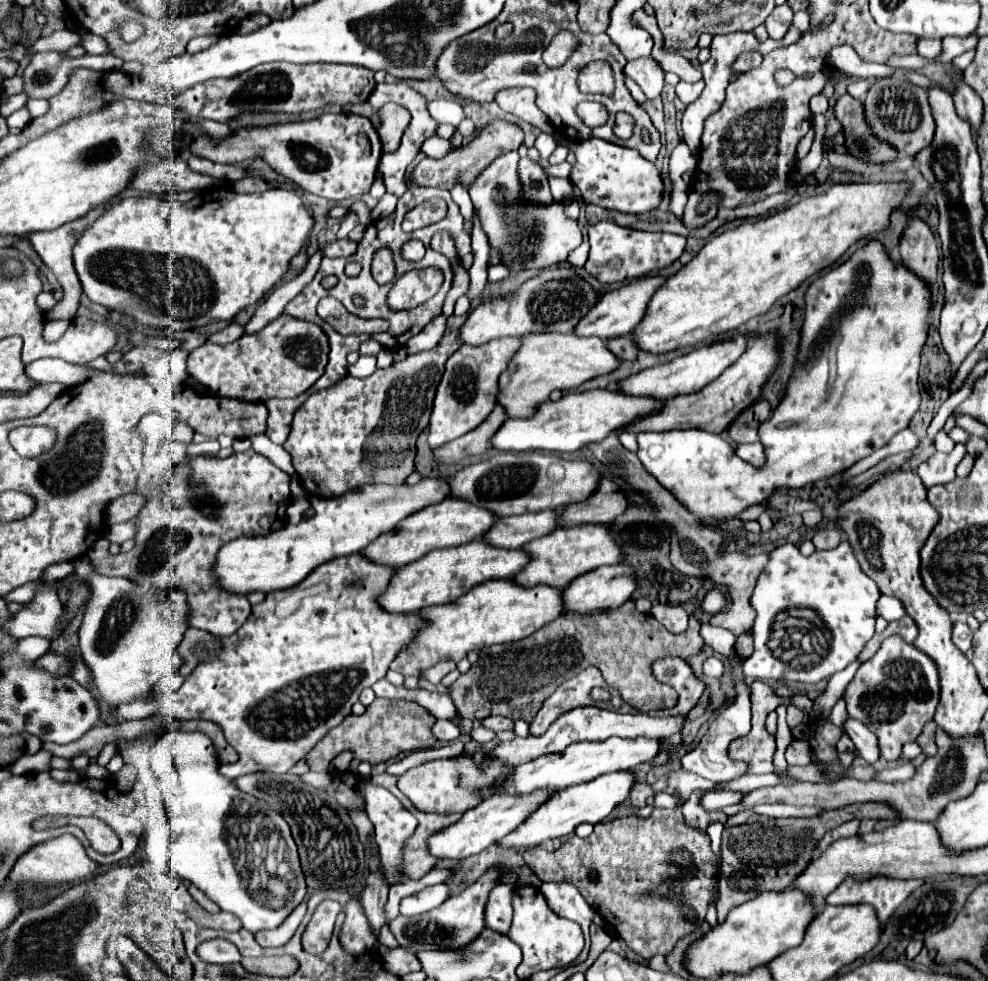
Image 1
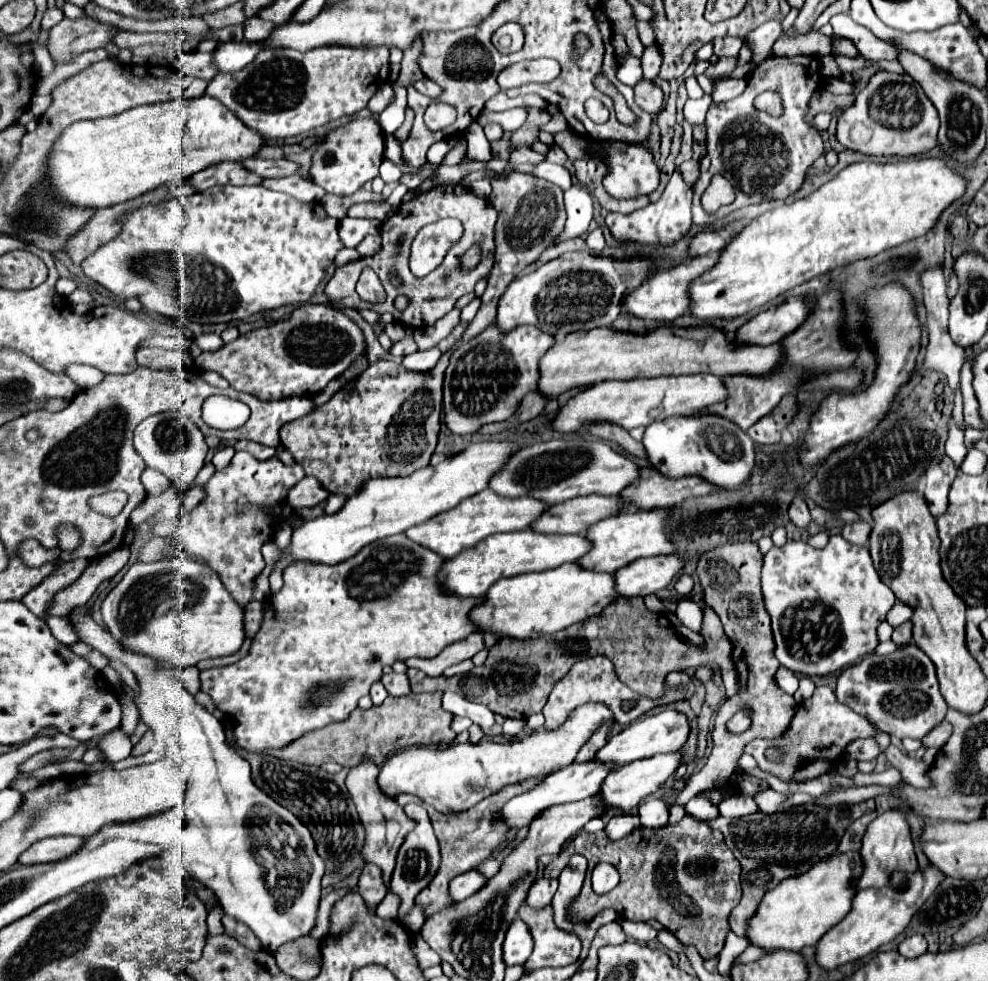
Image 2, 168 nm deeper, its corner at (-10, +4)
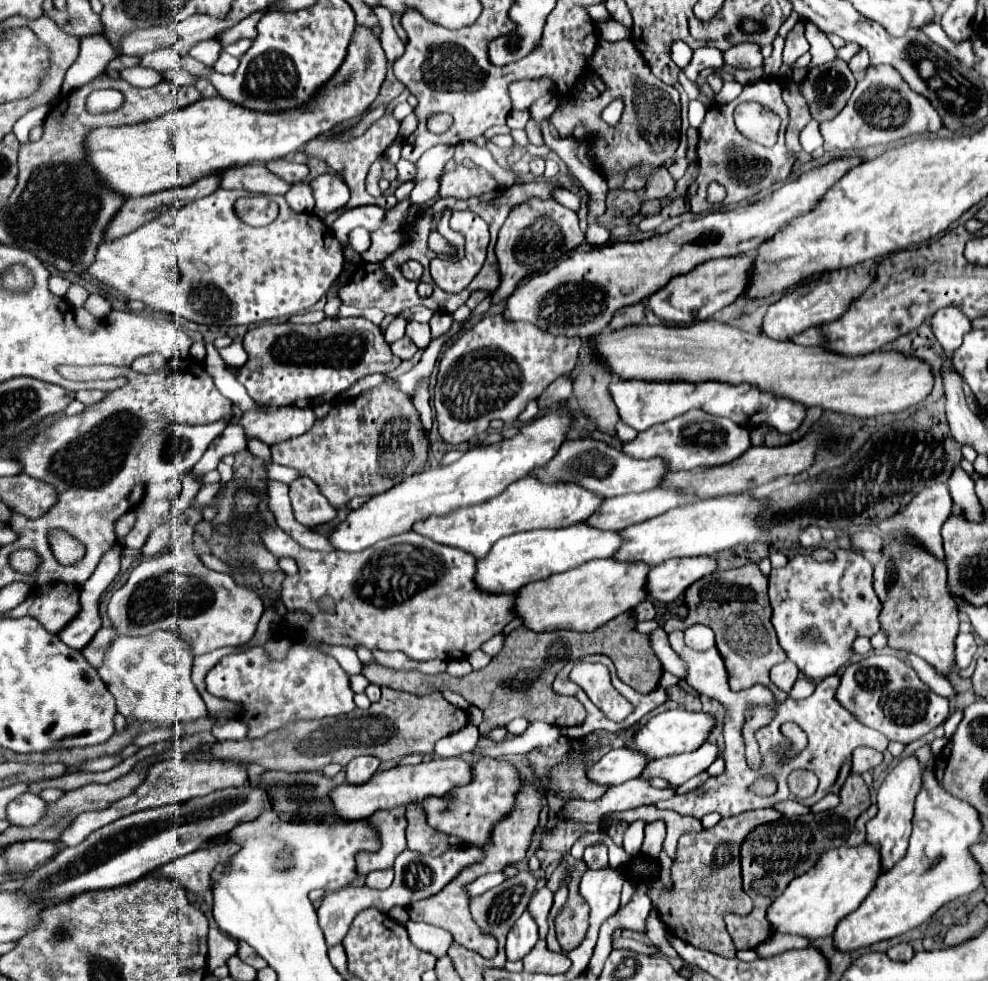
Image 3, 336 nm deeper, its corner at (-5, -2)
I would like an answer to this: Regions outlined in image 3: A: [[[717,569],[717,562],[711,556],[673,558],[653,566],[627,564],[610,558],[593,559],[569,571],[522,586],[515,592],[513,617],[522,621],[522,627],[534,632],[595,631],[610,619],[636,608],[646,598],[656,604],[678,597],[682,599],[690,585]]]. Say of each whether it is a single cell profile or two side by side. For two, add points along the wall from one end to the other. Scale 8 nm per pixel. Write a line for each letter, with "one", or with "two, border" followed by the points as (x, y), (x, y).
A: two, border (650, 566), (645, 575), (644, 582), (647, 597)

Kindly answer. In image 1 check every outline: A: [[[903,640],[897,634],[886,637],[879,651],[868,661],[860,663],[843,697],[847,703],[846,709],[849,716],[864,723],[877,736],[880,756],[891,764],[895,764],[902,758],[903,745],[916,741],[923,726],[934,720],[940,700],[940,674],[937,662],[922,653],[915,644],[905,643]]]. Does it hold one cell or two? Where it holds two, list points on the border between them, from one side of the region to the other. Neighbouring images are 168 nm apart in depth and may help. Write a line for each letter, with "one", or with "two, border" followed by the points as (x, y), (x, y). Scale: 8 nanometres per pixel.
A: one

